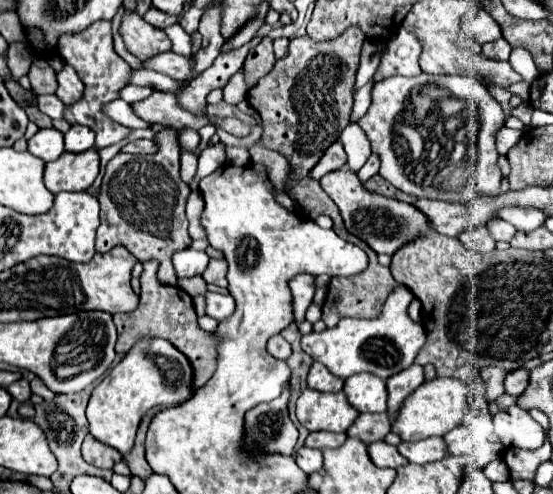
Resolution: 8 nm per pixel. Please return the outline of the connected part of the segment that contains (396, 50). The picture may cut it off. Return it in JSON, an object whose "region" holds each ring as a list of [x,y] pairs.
{"region":[[[400,27],[396,35],[386,45],[384,55],[380,57],[380,65],[372,77],[374,83],[390,77],[390,75],[418,75],[422,73],[418,65],[418,57],[422,53],[422,45],[418,39],[406,29]]]}

